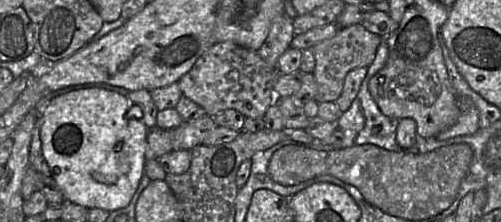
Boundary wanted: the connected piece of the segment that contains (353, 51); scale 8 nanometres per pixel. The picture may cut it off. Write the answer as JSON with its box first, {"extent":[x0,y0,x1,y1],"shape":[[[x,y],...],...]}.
{"extent":[311,24,384,103],"shape":[[[362,24],[340,28],[335,36],[323,40],[311,49],[315,57],[313,75],[317,84],[315,100],[318,103],[335,102],[342,93],[346,75],[359,67],[368,68],[376,57],[379,45],[384,40],[378,34],[366,30]]]}

